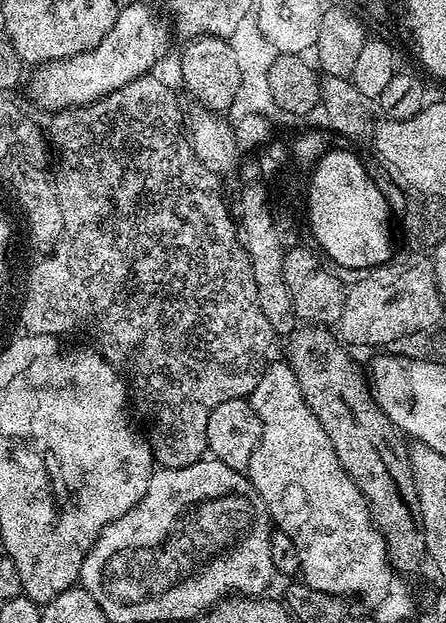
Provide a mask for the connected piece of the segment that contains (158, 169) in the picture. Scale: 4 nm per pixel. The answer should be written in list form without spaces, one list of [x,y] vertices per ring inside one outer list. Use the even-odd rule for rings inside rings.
[[[144,76],[133,80],[129,84],[125,84],[125,88],[117,88],[113,92],[109,92],[102,98],[100,102],[92,102],[90,106],[74,106],[72,110],[61,110],[54,115],[55,118],[51,122],[51,142],[55,145],[55,150],[59,153],[59,171],[54,171],[53,181],[55,183],[55,191],[57,192],[57,200],[61,200],[61,220],[63,221],[63,236],[60,238],[58,244],[53,247],[53,252],[43,256],[43,259],[36,264],[31,270],[31,275],[27,278],[27,291],[23,294],[23,307],[19,310],[19,318],[23,321],[23,330],[29,334],[53,334],[56,336],[64,336],[68,334],[71,338],[84,338],[84,343],[90,344],[94,349],[98,350],[99,355],[113,369],[123,377],[123,381],[127,383],[127,389],[129,391],[129,402],[133,407],[134,413],[140,414],[143,418],[148,418],[151,421],[151,430],[155,435],[150,435],[149,442],[151,445],[151,451],[156,456],[158,461],[164,465],[170,467],[176,466],[188,466],[194,462],[200,461],[208,453],[207,449],[207,425],[209,424],[209,412],[213,412],[213,408],[217,408],[217,404],[225,404],[225,400],[233,400],[234,398],[247,398],[257,388],[257,380],[261,380],[264,370],[269,365],[269,357],[267,353],[271,350],[271,338],[276,337],[276,332],[269,324],[269,320],[265,320],[265,312],[261,312],[261,304],[257,304],[257,284],[253,280],[253,268],[251,267],[251,261],[249,256],[244,252],[243,243],[241,241],[240,231],[237,229],[237,222],[231,219],[231,210],[227,205],[229,204],[228,199],[209,198],[205,194],[213,194],[217,192],[217,184],[221,181],[220,175],[216,171],[212,170],[211,167],[206,166],[195,154],[195,150],[191,147],[189,141],[188,131],[185,129],[185,114],[183,118],[183,110],[179,107],[179,102],[175,99],[175,94],[162,82],[161,79],[155,78],[156,76]],[[195,236],[203,236],[203,248],[201,252],[194,254],[191,252],[191,240],[187,238],[193,238]]]

